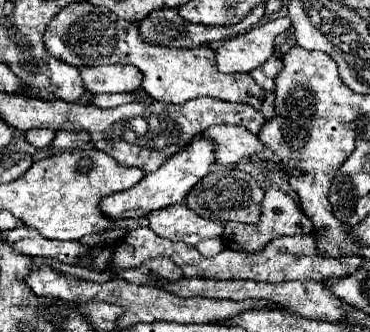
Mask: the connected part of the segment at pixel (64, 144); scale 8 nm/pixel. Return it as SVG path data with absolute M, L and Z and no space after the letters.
M57 131L55 141L51 143L51 149L75 149L89 141L89 133L69 133L69 131Z

